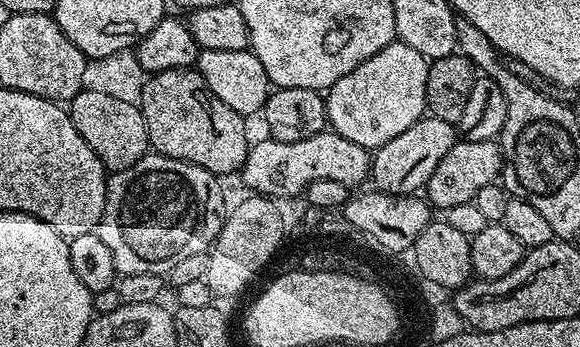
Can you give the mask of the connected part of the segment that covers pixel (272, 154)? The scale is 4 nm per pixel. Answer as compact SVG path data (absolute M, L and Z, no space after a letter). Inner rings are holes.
M325 128L319 134L309 136L305 140L292 142L278 142L277 139L267 136L264 142L259 142L247 151L247 159L241 167L243 182L248 186L248 191L259 196L266 196L272 200L279 198L295 198L302 195L317 180L337 180L337 184L345 184L355 188L358 182L366 183L371 173L371 154L361 144L353 144L353 140L345 140L345 136L336 134L334 130Z

